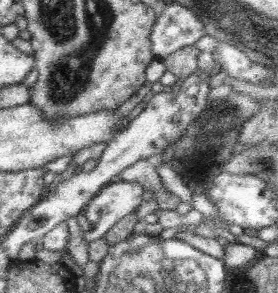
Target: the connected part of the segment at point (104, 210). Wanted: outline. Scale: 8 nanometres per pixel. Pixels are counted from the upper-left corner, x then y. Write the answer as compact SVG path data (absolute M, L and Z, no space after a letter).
M115 179L101 188L85 206L84 214L90 229L82 233L88 245L92 240L102 238L121 218L143 208L144 187L138 183L129 183Z

